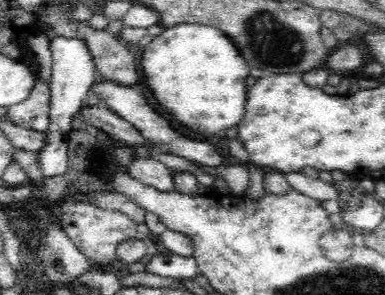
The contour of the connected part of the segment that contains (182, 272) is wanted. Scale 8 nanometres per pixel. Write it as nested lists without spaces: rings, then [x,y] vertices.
[[[169,252],[153,256],[145,272],[171,279],[193,279],[199,272],[193,257],[180,257]]]

